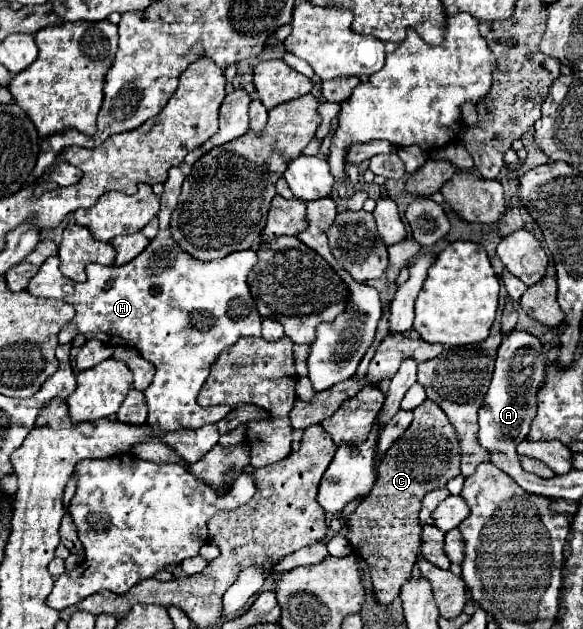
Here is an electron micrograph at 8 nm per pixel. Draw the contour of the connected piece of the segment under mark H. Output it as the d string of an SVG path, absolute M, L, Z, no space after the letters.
M233 90L225 96L221 110L219 110L219 132L211 136L205 144L201 144L197 150L189 152L183 160L181 166L169 170L169 178L165 184L165 192L161 194L161 210L159 210L159 232L157 236L149 242L149 246L131 262L123 266L101 266L101 264L89 264L87 266L87 282L73 282L61 276L59 269L58 255L52 256L43 262L35 278L29 282L27 292L33 296L43 296L43 298L59 298L75 306L75 318L61 328L59 334L59 344L69 344L73 338L83 336L85 340L101 340L107 346L131 346L141 352L145 360L149 360L155 366L155 378L153 384L145 390L147 406L149 406L149 418L147 422L153 428L161 428L165 432L177 430L177 428L201 428L209 422L219 422L229 408L201 408L197 404L197 394L201 390L201 384L207 380L213 362L219 358L223 350L233 346L239 338L261 337L261 325L263 318L255 308L251 290L247 286L247 274L249 268L257 264L257 252L255 250L243 250L237 254L229 254L221 260L213 262L197 262L191 254L185 254L181 246L171 236L171 214L177 206L177 198L181 194L181 184L189 176L193 164L197 158L207 154L209 150L223 146L229 140L235 140L243 136L249 130L249 102L251 94L247 90Z

